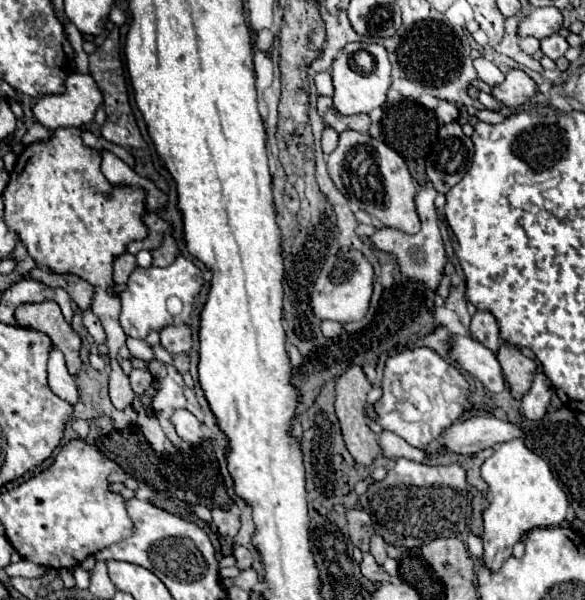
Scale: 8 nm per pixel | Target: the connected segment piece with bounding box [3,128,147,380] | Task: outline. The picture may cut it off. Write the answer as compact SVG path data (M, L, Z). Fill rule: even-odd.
M57 128L55 136L45 142L35 142L25 146L25 150L17 156L15 168L11 172L11 180L3 192L5 202L5 222L7 226L17 232L19 240L27 246L29 256L39 264L47 266L57 274L75 274L83 280L87 280L93 288L93 300L91 310L99 316L105 334L107 334L107 346L111 356L111 380L125 380L127 374L117 364L117 352L125 344L127 336L123 334L123 328L119 324L119 298L107 296L107 286L113 284L113 260L115 256L123 254L127 244L133 240L143 240L147 236L147 228L141 222L141 216L145 214L145 192L137 188L115 188L109 186L105 176L99 170L99 152L83 146L79 138L81 128ZM113 190L113 198L105 198L105 192Z

